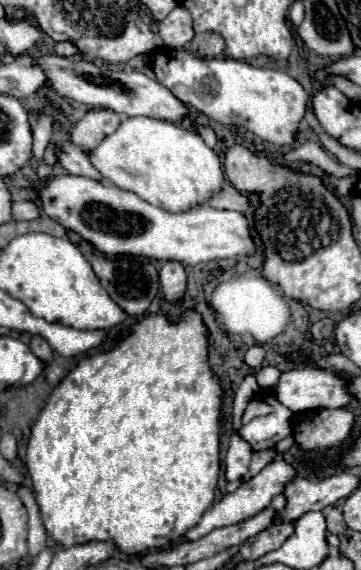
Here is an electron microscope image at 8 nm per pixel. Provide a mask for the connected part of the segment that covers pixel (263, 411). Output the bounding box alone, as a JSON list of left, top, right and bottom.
[238,394,294,452]

